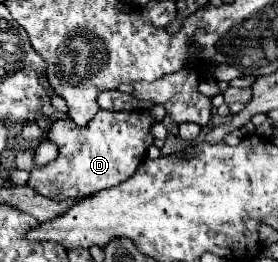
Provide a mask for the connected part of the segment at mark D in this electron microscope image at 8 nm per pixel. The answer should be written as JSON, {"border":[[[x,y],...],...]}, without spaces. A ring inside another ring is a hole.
{"border":[[[100,110],[84,128],[78,128],[70,118],[58,118],[52,122],[46,138],[58,146],[58,158],[44,166],[34,164],[34,150],[20,150],[16,154],[16,166],[30,172],[28,186],[38,194],[52,200],[76,200],[96,194],[104,188],[118,186],[128,180],[152,146],[154,136],[150,128],[156,120],[148,110],[132,112],[108,112]]]}

